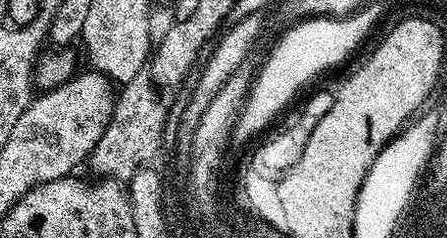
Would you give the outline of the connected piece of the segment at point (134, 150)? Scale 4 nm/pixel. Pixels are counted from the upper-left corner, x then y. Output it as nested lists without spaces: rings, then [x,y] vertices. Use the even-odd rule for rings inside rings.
[[[147,70],[139,72],[137,78],[133,78],[118,89],[109,126],[105,134],[101,134],[97,146],[89,157],[89,165],[91,164],[96,177],[120,182],[130,181],[131,175],[143,163],[160,155],[168,105],[159,95],[160,89]]]

